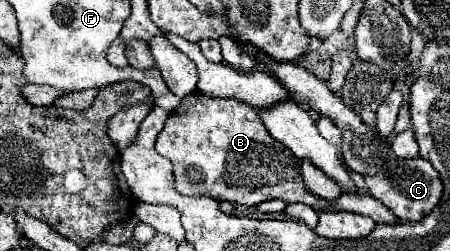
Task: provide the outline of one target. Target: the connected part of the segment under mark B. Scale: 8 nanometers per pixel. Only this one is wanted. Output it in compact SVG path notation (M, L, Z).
M192 92L186 98L182 98L178 110L168 116L164 130L158 134L156 152L172 162L176 192L186 194L186 196L210 196L218 202L228 200L230 204L244 204L244 206L256 206L260 202L276 198L276 200L286 200L286 202L302 202L302 204L312 206L314 210L346 210L354 214L364 214L364 216L370 216L376 224L400 222L392 214L392 210L384 208L382 202L372 198L370 194L342 194L336 202L328 202L328 200L320 200L312 196L304 188L300 162L294 158L294 154L282 142L272 140L272 136L262 124L260 114L252 106L234 98L208 98L200 92Z

